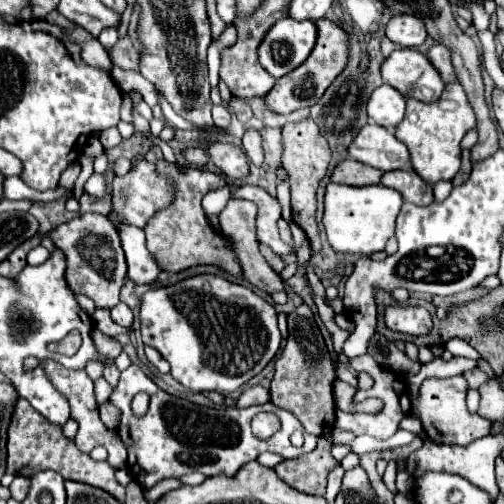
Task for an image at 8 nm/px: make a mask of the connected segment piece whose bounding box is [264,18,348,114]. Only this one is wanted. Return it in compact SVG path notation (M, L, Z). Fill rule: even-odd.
M326 18L316 20L316 26L318 26L318 40L316 40L316 48L312 50L310 58L302 66L298 66L298 70L292 70L290 74L282 76L274 84L270 94L266 94L264 104L270 112L290 114L294 110L314 106L322 98L326 88L334 82L334 78L344 70L346 60L348 60L348 34L344 32L340 24L334 24Z

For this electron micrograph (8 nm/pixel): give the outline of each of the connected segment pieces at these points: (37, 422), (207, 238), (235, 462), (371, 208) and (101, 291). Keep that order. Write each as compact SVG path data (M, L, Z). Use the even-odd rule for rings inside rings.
M18 400L10 426L8 426L8 474L20 474L30 478L32 474L40 472L40 470L54 470L58 474L62 474L66 480L74 480L74 482L84 482L84 484L92 484L96 488L102 488L106 492L110 492L112 496L116 496L120 502L124 502L126 498L126 490L124 486L120 486L114 478L116 468L112 468L108 462L96 462L92 460L88 454L82 454L76 444L72 440L68 440L62 434L60 426L54 426L52 422L46 422L46 418L42 418L42 414L38 414L26 400Z
M158 160L156 166L162 176L166 174L176 182L176 192L178 192L174 204L170 204L166 210L158 212L144 226L146 240L148 240L146 246L156 256L156 260L162 264L162 270L180 272L180 270L188 270L192 266L218 266L236 278L242 276L230 244L224 240L222 234L218 234L208 224L208 218L206 218L202 204L200 204L204 194L208 194L210 190L222 188L226 184L224 178L220 174L214 174L204 168L180 168L182 170L180 172L178 168L174 168L172 164L168 164L164 160Z
M134 364L122 372L118 386L114 388L114 392L110 396L110 402L122 410L118 434L120 434L122 442L128 450L128 464L126 466L128 466L132 478L146 488L154 486L156 482L160 482L164 478L184 476L190 472L202 472L206 476L218 476L218 474L232 476L232 474L236 474L236 470L240 466L244 466L250 460L256 460L258 454L262 454L266 450L276 452L284 458L298 458L300 454L314 450L314 446L318 444L318 436L304 432L304 444L292 446L290 436L294 430L302 430L302 424L298 422L298 418L294 418L294 414L290 414L288 410L282 410L280 406L274 406L272 402L242 408L242 410L240 408L228 408L228 406L222 406L222 408L196 406L188 400L174 398L174 396L166 394L164 390L160 390ZM138 392L146 392L150 396L148 412L140 418L134 416L130 410L130 400ZM258 412L274 412L280 418L282 428L272 436L272 440L258 440L252 434L250 420ZM170 454L192 454L192 458L188 456L188 458L176 460Z
M330 182L326 188L324 218L322 218L330 246L336 252L358 256L370 256L374 252L384 250L388 238L394 236L394 222L398 218L402 204L404 204L402 194L382 184L354 188Z
M88 212L56 226L46 234L58 250L66 254L66 280L74 294L84 294L94 300L96 308L114 308L120 302L120 286L126 278L126 258L120 246L120 236L106 216Z

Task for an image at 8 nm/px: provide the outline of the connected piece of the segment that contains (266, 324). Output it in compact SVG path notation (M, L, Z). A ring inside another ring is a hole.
M208 274L182 280L174 286L144 292L140 298L140 326L144 344L156 348L170 362L172 378L192 392L216 390L230 394L238 390L242 384L264 370L264 366L276 356L282 342L274 306L270 306L246 286L228 282L222 276Z

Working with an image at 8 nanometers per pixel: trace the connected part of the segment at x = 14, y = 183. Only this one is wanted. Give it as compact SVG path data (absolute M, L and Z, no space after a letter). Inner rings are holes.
M6 177L3 184L3 198L7 200L29 199L34 203L50 202L71 193L73 194L73 190L66 190L60 185L54 190L38 192L27 186L19 177Z

